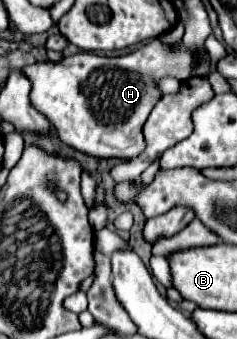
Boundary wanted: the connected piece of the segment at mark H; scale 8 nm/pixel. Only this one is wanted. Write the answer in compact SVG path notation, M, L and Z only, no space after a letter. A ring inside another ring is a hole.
M151 40L143 48L125 56L97 56L77 52L63 56L61 62L29 64L21 72L31 82L31 106L47 116L59 140L77 152L95 158L135 158L145 148L143 124L151 108L161 100L159 80L189 80L195 70L195 54L183 42L179 48L167 48Z

